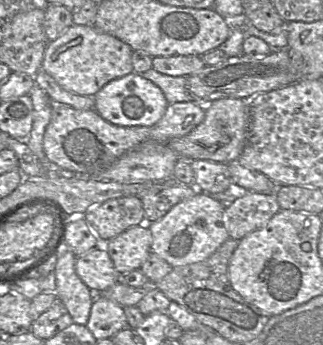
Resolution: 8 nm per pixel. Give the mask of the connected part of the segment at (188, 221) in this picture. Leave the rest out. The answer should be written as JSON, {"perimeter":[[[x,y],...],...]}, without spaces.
{"perimeter":[[[202,191],[177,203],[161,219],[149,223],[152,252],[172,267],[205,260],[230,237],[226,229],[225,208],[221,201]]]}

